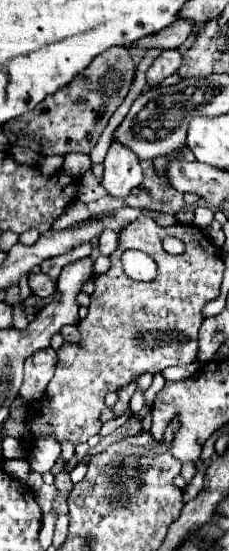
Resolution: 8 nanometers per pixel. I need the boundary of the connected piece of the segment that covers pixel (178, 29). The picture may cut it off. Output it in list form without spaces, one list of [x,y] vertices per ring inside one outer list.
[[[180,18],[176,20],[172,26],[168,26],[168,30],[160,30],[154,36],[142,38],[138,42],[134,42],[128,50],[150,50],[152,48],[180,48],[180,44],[192,34],[192,30],[196,28],[196,24],[188,18]]]

